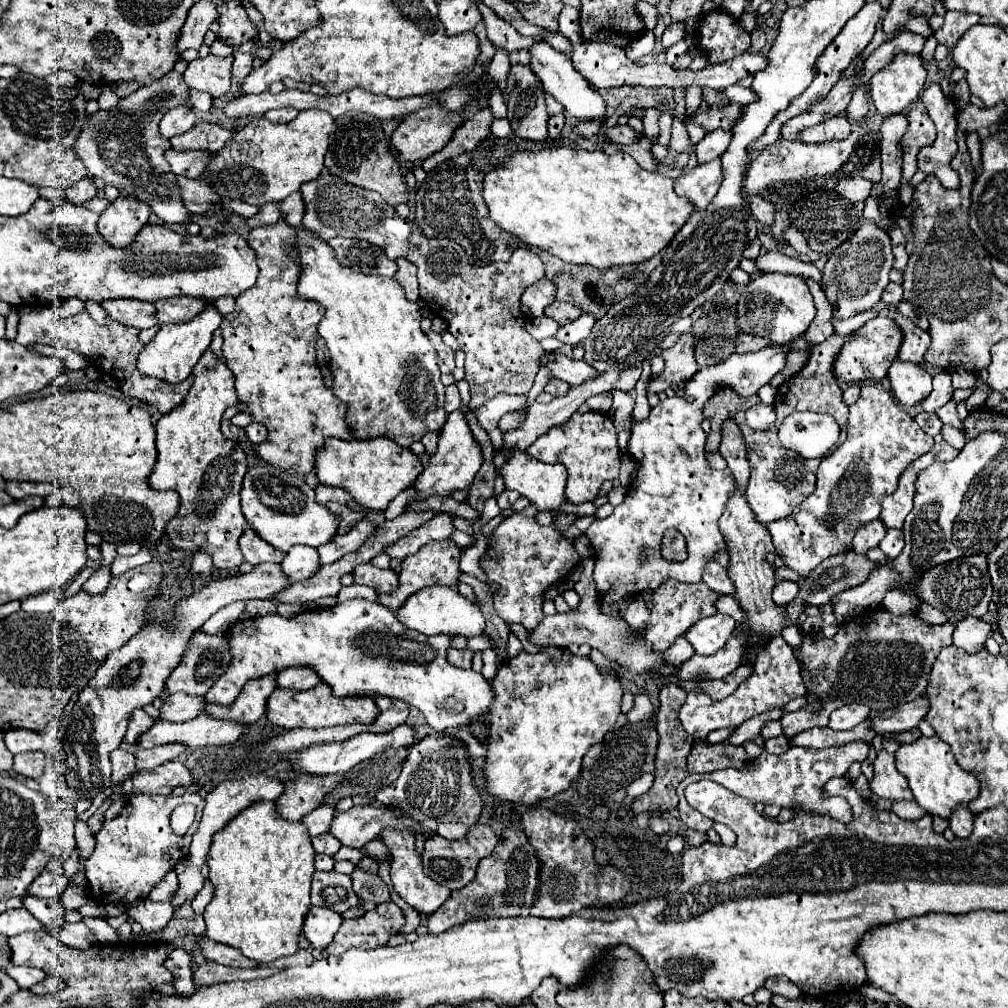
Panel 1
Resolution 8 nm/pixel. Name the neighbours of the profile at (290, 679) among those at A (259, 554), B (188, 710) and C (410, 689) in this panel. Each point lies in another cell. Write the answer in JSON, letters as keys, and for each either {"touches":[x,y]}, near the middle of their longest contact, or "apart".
{"A":"apart","B":"apart","C":{"touches":[303,667]}}

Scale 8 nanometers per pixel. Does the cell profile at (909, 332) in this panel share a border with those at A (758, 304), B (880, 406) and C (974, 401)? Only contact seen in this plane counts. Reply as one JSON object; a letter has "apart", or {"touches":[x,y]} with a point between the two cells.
{"A":"apart","B":"apart","C":"apart"}

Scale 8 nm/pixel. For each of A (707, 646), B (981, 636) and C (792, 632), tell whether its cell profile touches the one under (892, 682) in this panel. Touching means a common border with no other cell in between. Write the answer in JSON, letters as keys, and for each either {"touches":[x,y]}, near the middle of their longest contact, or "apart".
{"A":"apart","B":{"touches":[952,633]},"C":{"touches":[798,648]}}

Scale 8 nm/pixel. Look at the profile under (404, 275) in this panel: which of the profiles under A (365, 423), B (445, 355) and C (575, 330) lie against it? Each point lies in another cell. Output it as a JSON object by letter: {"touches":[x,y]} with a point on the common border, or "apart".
{"A":{"touches":[403,290]},"B":"apart","C":"apart"}

